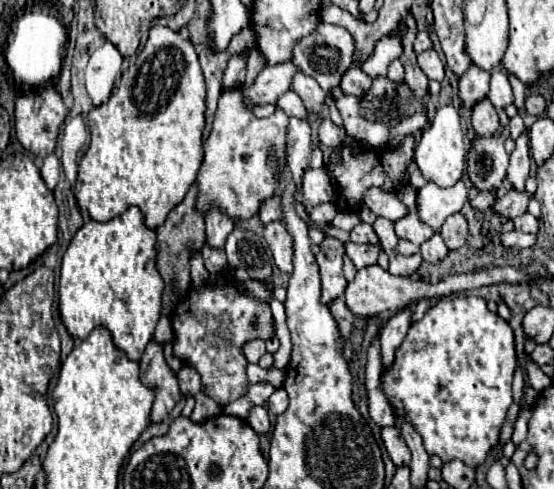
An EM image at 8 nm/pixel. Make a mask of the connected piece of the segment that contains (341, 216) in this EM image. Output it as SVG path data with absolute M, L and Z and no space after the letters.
M337 212L337 216L331 220L331 226L349 232L357 222L359 222L359 218L353 212Z

